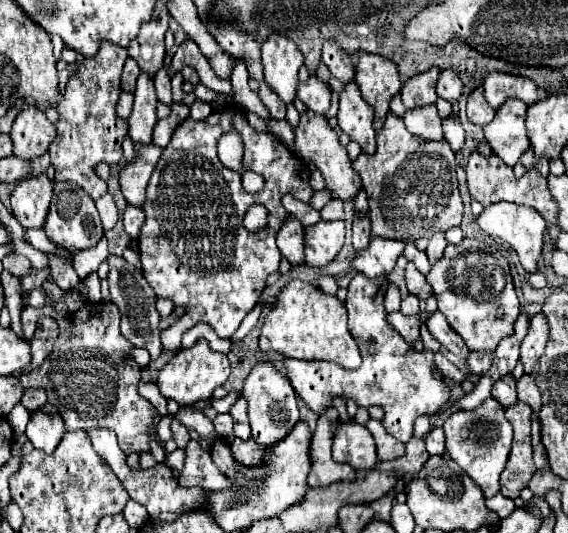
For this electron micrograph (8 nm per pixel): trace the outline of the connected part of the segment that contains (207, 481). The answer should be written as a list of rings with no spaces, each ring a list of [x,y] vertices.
[[[190,440],[190,444],[186,446],[186,462],[178,483],[181,487],[198,486],[206,494],[232,486],[230,478],[214,466],[210,452],[206,452],[196,440]]]

